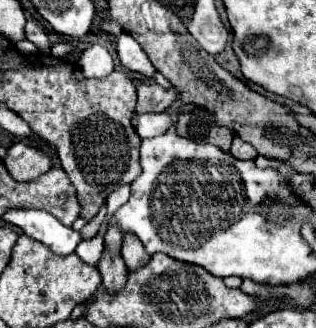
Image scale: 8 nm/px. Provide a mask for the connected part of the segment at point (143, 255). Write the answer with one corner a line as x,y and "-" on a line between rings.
126,233
124,243
122,243
122,259
130,271
136,271
142,267
142,263
150,261
150,255
146,253
146,249
138,237

